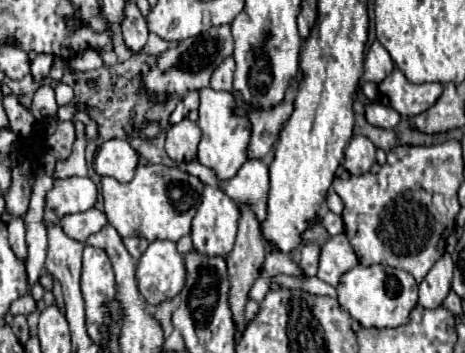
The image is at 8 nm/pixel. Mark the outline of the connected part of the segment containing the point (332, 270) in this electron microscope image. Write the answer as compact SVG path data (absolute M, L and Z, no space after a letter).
M346 234L332 236L326 244L322 244L318 278L328 282L330 286L338 286L338 280L344 272L358 264L358 256L352 250Z

